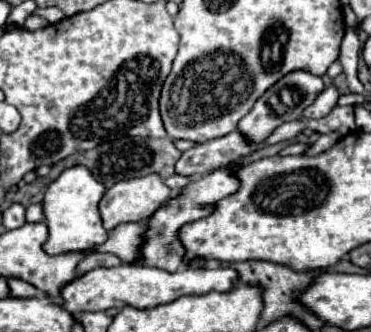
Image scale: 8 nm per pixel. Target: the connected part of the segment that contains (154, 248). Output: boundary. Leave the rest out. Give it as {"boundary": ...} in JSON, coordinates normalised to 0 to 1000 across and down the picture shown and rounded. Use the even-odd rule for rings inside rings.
{"boundary":[[[639,482],[601,506],[580,506],[536,530],[531,542],[515,542],[499,566],[488,566],[472,590],[461,590],[412,651],[396,657],[396,699],[385,699],[396,723],[385,723],[385,747],[375,747],[375,783],[364,783],[364,795],[396,795],[396,801],[439,807],[450,819],[472,819],[493,789],[493,735],[482,735],[482,687],[504,669],[542,663],[547,651],[563,651],[569,639],[580,639],[585,602],[601,602],[606,590],[628,584],[644,566],[639,518],[655,500],[660,494]]]}

